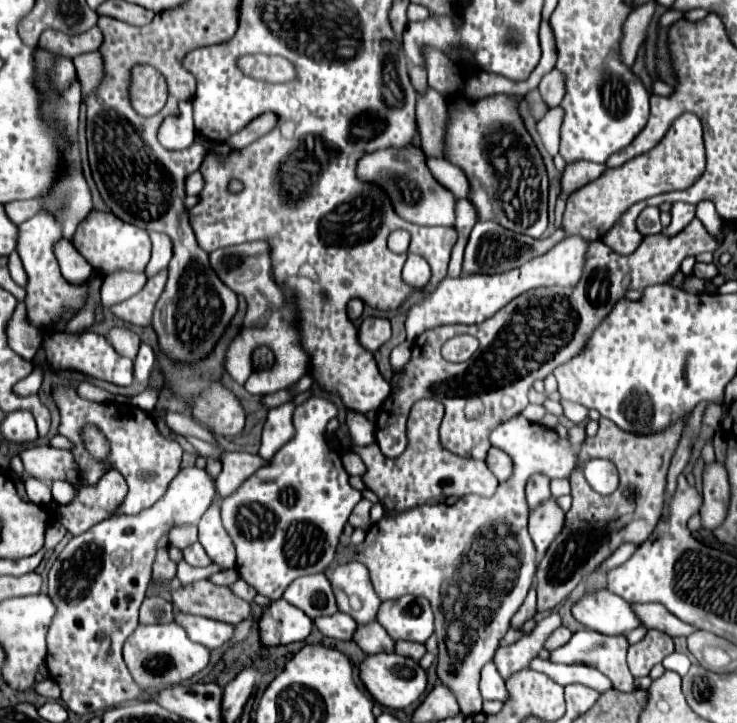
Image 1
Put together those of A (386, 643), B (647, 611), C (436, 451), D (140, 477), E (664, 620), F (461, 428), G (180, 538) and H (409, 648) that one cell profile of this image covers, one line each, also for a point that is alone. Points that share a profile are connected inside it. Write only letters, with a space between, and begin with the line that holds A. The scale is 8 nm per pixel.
A
B E
C
D
F
G
H

